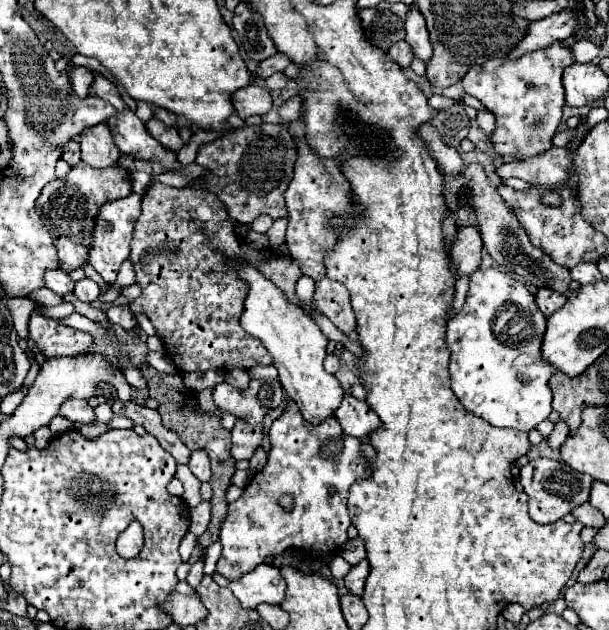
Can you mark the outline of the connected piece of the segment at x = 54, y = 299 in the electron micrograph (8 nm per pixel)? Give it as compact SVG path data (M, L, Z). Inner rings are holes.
M36 290L36 294L32 294L30 298L35 298L37 303L43 304L45 306L58 306L58 304L64 304L64 298L62 296L58 296L58 294L54 294L52 290Z

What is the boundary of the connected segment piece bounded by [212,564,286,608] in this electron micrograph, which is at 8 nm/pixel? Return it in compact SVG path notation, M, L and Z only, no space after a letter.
M260 564L256 570L242 574L238 580L228 580L218 572L212 574L218 586L226 586L234 592L242 608L256 608L258 604L280 604L284 600L286 582L280 570L270 564Z

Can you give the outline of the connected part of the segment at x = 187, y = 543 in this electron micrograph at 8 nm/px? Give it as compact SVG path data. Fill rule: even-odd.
M186 532L186 536L184 536L182 542L180 542L180 556L182 556L184 562L190 560L194 548L196 548L196 536L194 536L192 532Z

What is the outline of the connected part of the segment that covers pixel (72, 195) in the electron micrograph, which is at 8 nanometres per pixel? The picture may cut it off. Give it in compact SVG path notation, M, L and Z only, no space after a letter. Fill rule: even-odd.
M84 162L72 166L72 170L64 178L56 178L44 188L44 192L40 194L40 198L36 202L42 210L44 226L48 226L48 232L52 234L52 240L58 248L60 268L64 272L82 268L88 262L94 220L98 216L100 206L106 202L118 200L118 198L126 198L130 194L132 194L132 184L130 184L128 170L124 170L120 166L98 170Z

